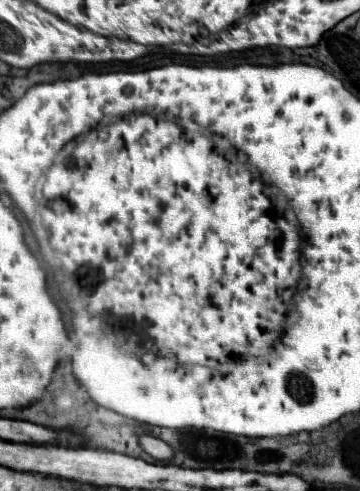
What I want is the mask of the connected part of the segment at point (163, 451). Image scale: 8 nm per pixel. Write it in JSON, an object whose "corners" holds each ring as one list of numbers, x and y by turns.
{"corners":[[143,434,139,438,139,446,151,454,155,460,169,460,173,456,173,450,169,448,169,444,165,444,163,440,155,438,155,436,149,436,149,434]]}

